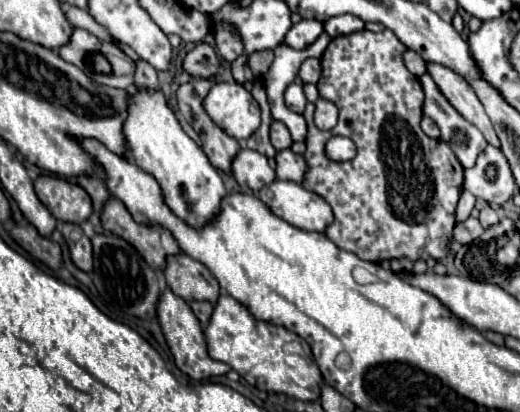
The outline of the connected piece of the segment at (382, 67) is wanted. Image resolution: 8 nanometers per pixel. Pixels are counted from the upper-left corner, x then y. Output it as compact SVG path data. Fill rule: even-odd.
M384 28L382 32L360 30L334 38L322 54L322 76L316 86L320 98L336 104L340 112L338 124L328 132L318 130L312 120L314 104L310 102L302 114L308 124L304 152L304 158L308 162L308 174L302 186L322 196L334 212L334 222L326 226L324 234L340 250L352 252L368 262L392 258L410 258L414 262L418 258L446 258L454 230L454 212L464 184L464 168L454 156L452 148L444 140L434 140L426 136L420 128L424 92L420 80L410 74L402 62L404 50L404 44L388 28ZM330 136L348 136L350 140L354 140L358 148L356 158L350 162L328 160L324 154L324 144Z

